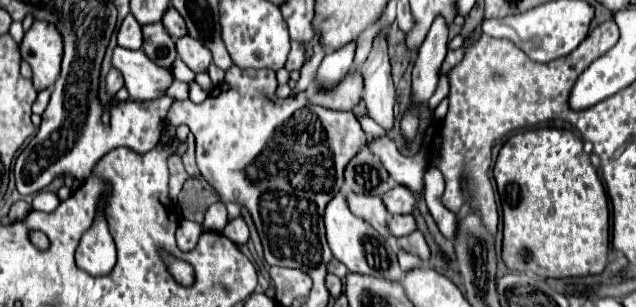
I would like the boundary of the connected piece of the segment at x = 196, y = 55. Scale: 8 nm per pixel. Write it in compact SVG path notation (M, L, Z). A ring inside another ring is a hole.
M192 36L178 38L176 40L176 50L178 50L178 56L184 60L184 64L196 74L206 72L208 66L212 64L210 50L200 40L194 40Z

